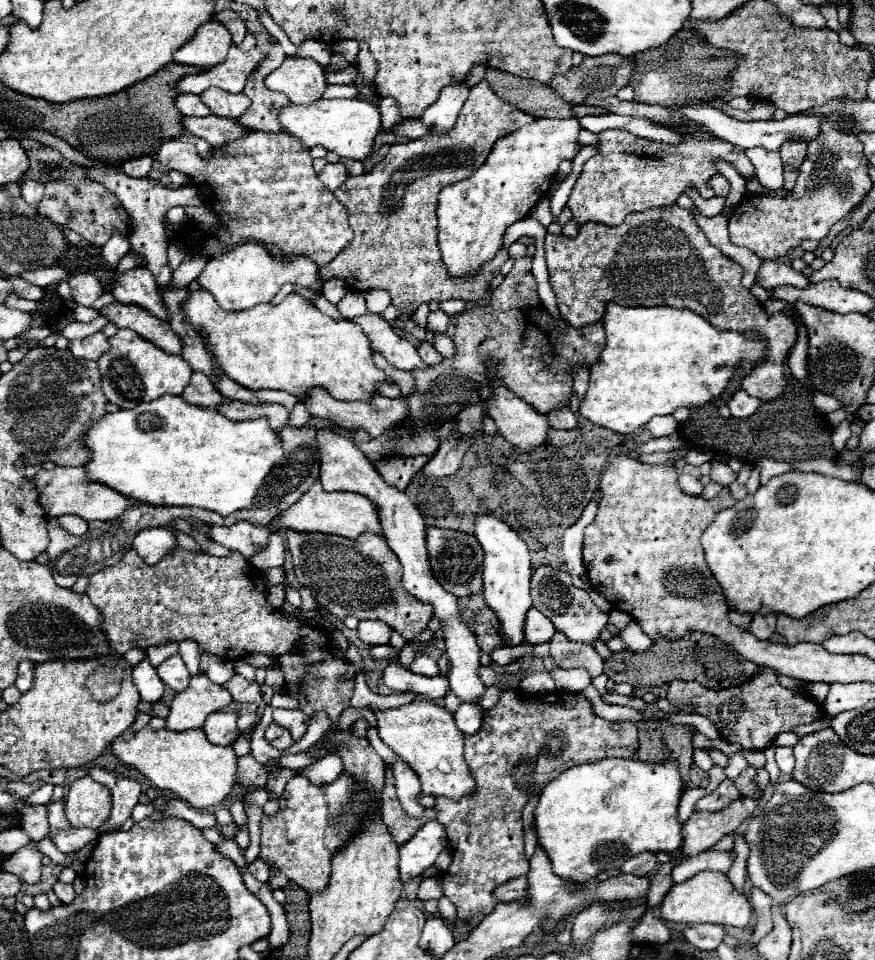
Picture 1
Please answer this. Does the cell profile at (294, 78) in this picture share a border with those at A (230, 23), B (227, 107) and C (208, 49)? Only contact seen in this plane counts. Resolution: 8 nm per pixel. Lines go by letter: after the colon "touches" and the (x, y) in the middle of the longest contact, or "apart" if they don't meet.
A: apart
B: apart
C: apart

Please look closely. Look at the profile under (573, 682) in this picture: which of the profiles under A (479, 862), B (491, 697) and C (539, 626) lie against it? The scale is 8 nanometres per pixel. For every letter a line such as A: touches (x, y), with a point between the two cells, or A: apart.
A: touches (569, 691)
B: apart
C: apart

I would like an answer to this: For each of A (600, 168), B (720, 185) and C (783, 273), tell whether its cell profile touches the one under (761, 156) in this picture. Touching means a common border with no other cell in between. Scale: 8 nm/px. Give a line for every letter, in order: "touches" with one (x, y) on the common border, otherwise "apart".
A: touches (750, 161)
B: apart
C: apart

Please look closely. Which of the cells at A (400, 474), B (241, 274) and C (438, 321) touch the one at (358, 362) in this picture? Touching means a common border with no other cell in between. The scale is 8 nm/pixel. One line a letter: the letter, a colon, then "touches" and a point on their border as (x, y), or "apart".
A: apart
B: touches (227, 309)
C: apart

